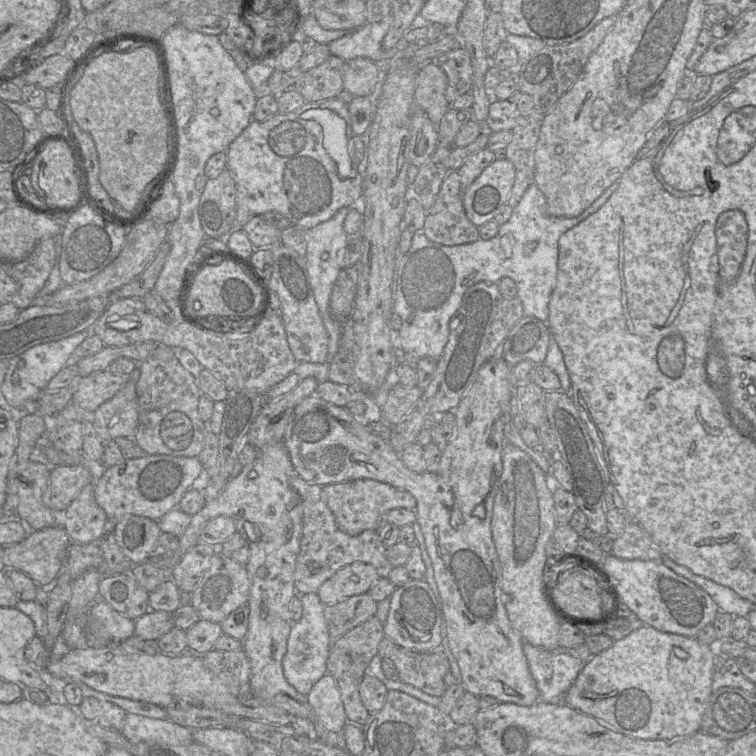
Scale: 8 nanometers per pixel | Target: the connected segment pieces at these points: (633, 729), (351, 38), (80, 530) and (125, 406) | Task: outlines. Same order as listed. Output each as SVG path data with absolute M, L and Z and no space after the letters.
M644 625L626 637L614 641L611 647L592 655L585 662L583 669L578 674L577 678L570 686L564 696L563 703L568 704L575 710L586 715L592 716L602 723L608 725L612 729L634 738L657 740L657 739L672 739L678 736L685 736L700 731L701 721L705 712L708 699L712 693L712 679L714 669L714 658L717 654L715 646L709 646L699 642L696 637L688 637L680 634L661 632L652 626Z
M390 12L379 22L366 22L359 28L344 29L352 31L327 44L331 56L340 57L344 61L364 57L377 64L389 62L400 50L404 50L409 46L402 37L391 49L385 50L383 48L382 42L392 21Z
M94 482L87 484L61 513L61 526L74 543L98 542L108 528L108 517L96 502Z
M138 368L128 376L126 384L90 416L94 429L105 438L134 438L136 434L139 418L136 394L136 383L139 379Z

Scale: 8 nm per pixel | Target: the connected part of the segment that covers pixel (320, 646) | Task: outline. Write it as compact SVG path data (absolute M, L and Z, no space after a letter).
M317 593L299 596L302 602L302 616L294 622L287 642L287 651L282 659L282 668L287 682L300 694L307 696L313 685L327 673L327 659L332 646L324 618L324 605Z

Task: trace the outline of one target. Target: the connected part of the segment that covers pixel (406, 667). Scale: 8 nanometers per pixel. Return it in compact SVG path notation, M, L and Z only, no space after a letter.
M384 636L378 646L378 655L394 663L400 681L431 696L441 697L446 692L444 677L450 665L442 650L420 653Z

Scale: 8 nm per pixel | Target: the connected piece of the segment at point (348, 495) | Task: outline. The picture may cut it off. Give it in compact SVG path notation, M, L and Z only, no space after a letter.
M357 479L322 486L321 497L334 515L338 528L350 536L365 530L376 530L382 516L396 508L414 509L416 499L408 491L373 479Z

